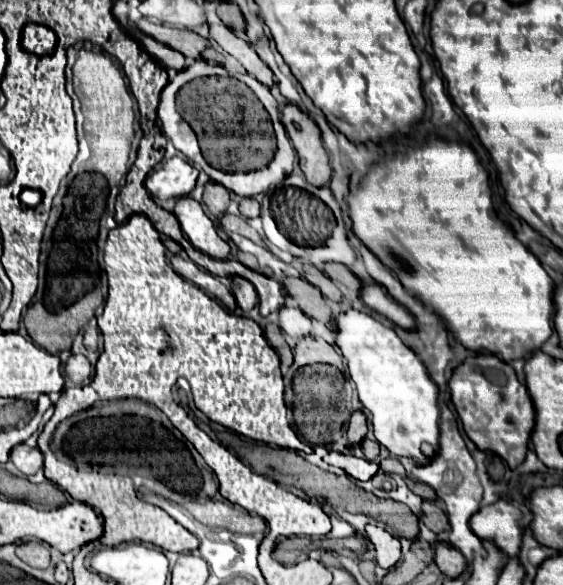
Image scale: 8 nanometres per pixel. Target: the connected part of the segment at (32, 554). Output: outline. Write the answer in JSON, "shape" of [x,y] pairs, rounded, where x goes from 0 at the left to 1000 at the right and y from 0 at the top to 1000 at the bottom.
{"shape":[[[53,925],[53,928],[36,928],[28,935],[28,949],[46,959],[50,966],[57,969],[67,969],[67,973],[82,973],[89,966],[89,945],[82,935],[75,935],[71,928],[64,925]]]}

